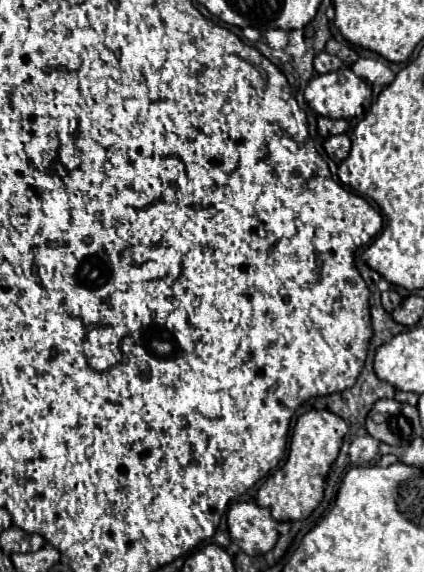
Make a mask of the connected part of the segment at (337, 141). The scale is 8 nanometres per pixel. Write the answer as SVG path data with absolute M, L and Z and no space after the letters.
M332 135L324 141L324 149L328 153L328 157L334 161L334 163L340 163L348 157L348 151L350 151L350 137L348 135Z

